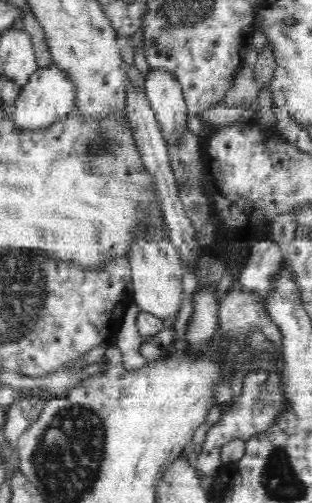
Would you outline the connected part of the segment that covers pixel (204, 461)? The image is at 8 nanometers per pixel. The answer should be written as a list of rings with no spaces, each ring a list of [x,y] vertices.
[[[254,371],[243,379],[240,395],[231,403],[226,412],[202,432],[200,451],[193,454],[195,468],[200,477],[214,477],[222,462],[220,461],[220,446],[224,441],[238,436],[246,441],[255,431],[264,429],[283,407],[283,400],[278,387],[279,373]]]

